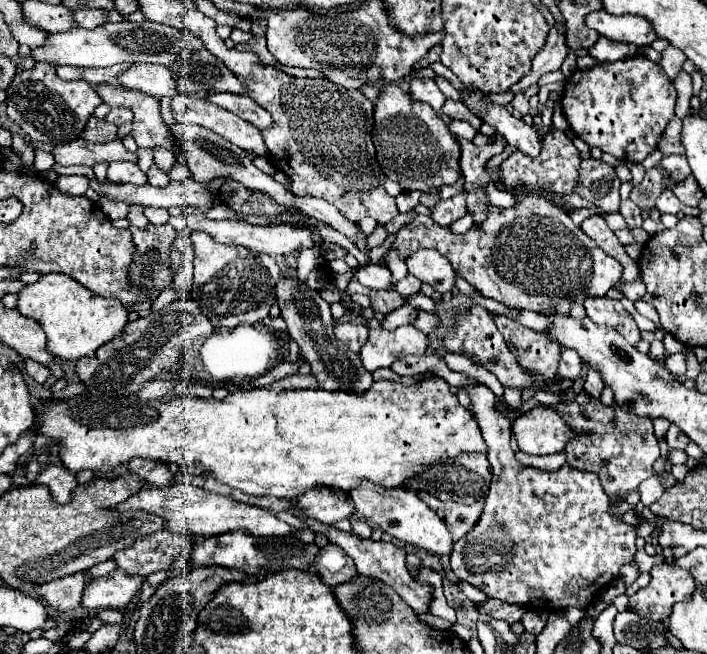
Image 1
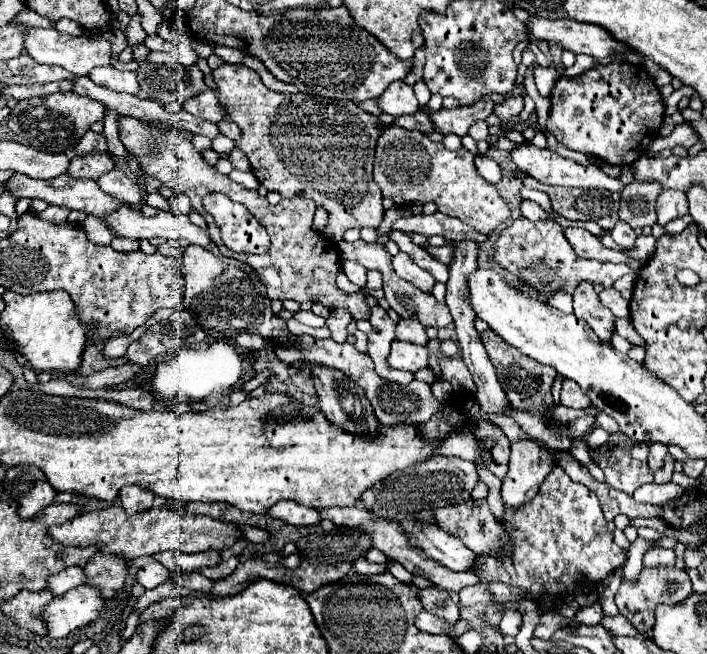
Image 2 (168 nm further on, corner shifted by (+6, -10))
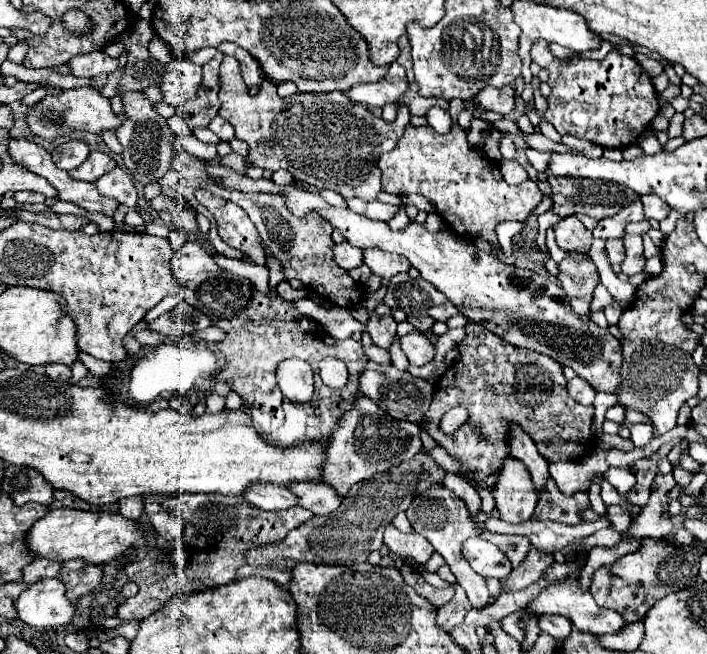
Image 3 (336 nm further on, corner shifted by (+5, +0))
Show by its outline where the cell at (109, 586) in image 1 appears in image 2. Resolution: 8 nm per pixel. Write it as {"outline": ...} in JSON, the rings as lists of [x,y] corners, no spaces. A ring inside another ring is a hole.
{"outline":[[[76,586],[62,596],[52,598],[42,610],[42,622],[50,638],[66,638],[72,630],[96,620],[106,600],[98,596],[96,588]]]}

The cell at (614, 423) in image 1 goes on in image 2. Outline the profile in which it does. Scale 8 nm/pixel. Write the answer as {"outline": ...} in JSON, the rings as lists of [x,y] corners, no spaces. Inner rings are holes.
{"outline":[[[612,434],[598,454],[590,454],[600,460],[598,466],[604,470],[606,484],[620,492],[634,494],[636,488],[654,480],[654,474],[646,462],[648,446],[630,440],[626,434]]]}

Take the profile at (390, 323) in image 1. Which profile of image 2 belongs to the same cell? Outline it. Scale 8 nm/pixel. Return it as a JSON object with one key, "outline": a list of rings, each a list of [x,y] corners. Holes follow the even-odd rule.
{"outline":[[[400,320],[398,322],[398,338],[408,340],[412,344],[428,344],[426,330],[416,320]]]}

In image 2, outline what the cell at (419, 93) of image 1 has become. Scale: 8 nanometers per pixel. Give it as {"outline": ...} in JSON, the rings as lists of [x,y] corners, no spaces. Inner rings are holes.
{"outline":[[[402,80],[392,82],[386,92],[378,98],[378,108],[386,114],[392,114],[394,118],[404,116],[404,114],[414,114],[420,110],[420,104],[414,96],[412,86],[408,86]]]}

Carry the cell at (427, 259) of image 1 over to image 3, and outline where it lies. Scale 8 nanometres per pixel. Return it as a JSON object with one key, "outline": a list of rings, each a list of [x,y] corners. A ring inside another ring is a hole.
{"outline":[[[365,250],[363,262],[371,268],[373,274],[381,276],[383,280],[391,280],[393,276],[411,270],[411,264],[407,262],[407,258],[399,254],[387,254],[385,250]]]}

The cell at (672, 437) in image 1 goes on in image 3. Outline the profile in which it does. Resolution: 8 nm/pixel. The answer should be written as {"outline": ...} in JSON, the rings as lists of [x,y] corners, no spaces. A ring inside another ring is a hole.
{"outline":[[[655,476],[653,480],[653,494],[649,502],[641,508],[639,518],[631,526],[633,536],[651,536],[663,538],[673,532],[673,522],[667,516],[667,492],[675,486],[673,476]]]}

